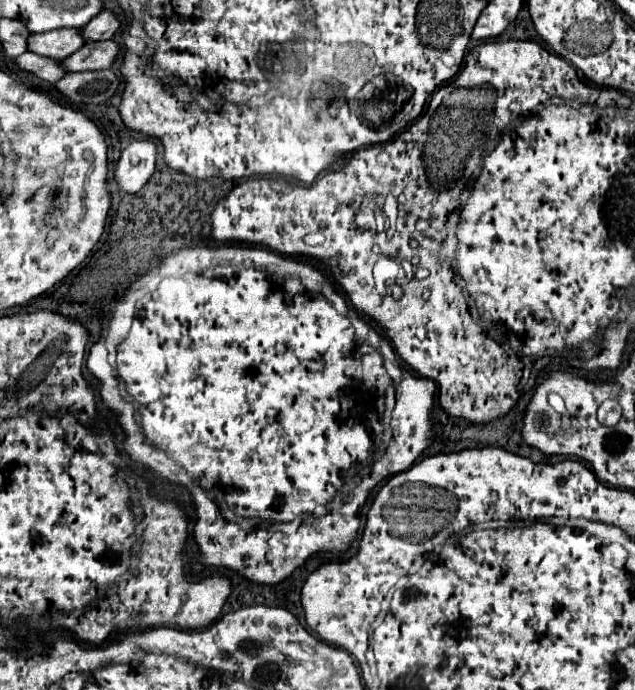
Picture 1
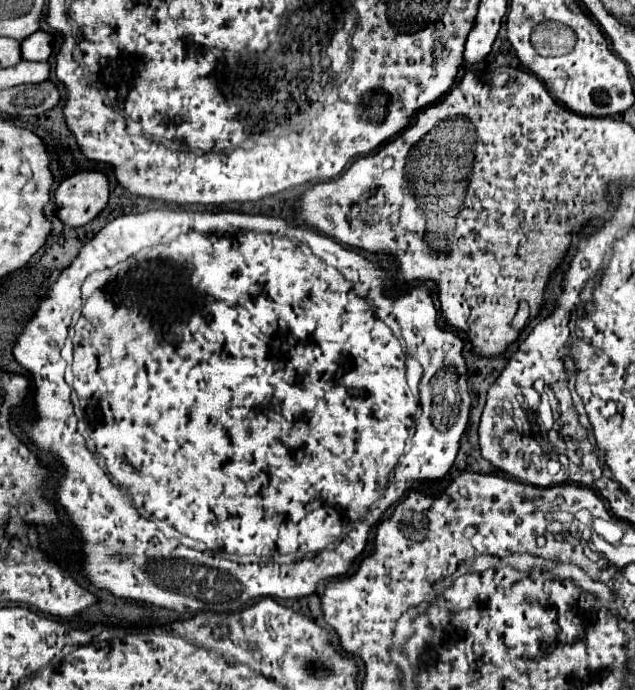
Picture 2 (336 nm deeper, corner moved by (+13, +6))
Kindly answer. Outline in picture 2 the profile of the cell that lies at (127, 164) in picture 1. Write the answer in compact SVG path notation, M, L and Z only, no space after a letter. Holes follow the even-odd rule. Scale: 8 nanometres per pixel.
M84 169L68 177L56 189L60 219L66 225L80 227L92 221L108 203L110 179L100 169Z

